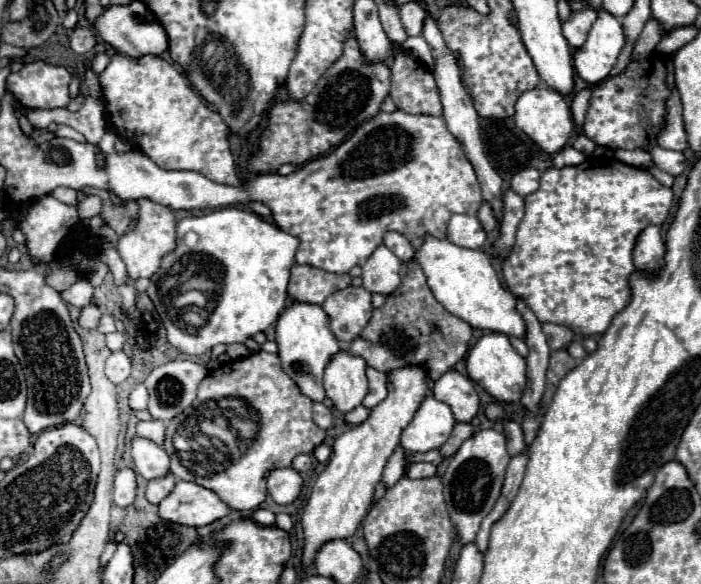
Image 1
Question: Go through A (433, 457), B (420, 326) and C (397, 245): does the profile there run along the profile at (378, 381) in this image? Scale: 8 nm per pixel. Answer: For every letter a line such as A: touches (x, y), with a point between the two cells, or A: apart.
A: apart
B: touches (377, 369)
C: apart

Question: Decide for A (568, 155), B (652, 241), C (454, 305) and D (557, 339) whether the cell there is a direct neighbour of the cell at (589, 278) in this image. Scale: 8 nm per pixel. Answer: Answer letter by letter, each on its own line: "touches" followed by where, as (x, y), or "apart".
A: touches (571, 165)
B: touches (635, 240)
C: touches (510, 291)
D: touches (561, 325)

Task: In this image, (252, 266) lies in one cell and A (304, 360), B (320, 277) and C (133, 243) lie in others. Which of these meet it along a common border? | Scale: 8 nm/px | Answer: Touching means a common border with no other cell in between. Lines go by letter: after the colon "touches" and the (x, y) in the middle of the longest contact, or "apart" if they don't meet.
A: touches (280, 313)
B: touches (288, 283)
C: touches (170, 251)

